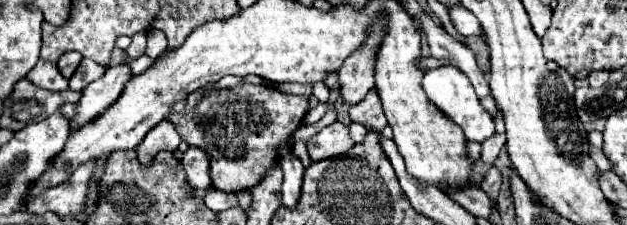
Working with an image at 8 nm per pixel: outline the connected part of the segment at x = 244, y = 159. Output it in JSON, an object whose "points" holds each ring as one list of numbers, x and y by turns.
{"points":[[237,85,231,89,213,91,203,87,187,95,187,105,181,113,169,113,169,119,181,139,189,147,197,147,209,155,211,183,215,189,235,193,255,187,267,169,277,163,275,145,289,139,301,125,307,113,307,97,281,93,265,85]]}

